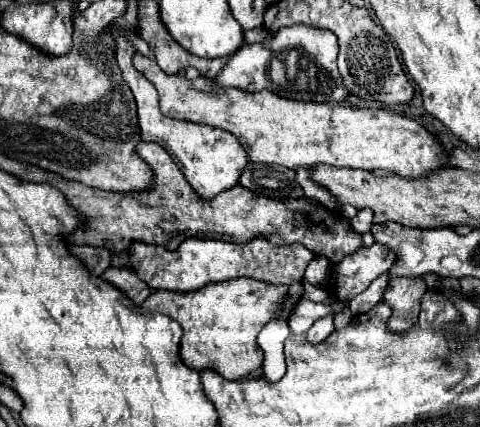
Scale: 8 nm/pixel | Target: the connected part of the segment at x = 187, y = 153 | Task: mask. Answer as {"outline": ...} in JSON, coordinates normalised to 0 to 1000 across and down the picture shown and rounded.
{"outline":[[[235,82],[235,91],[244,96],[248,162],[256,171],[260,194],[273,204],[281,237],[285,237],[294,326],[298,330],[323,326],[331,340],[340,340],[373,377],[377,405],[385,410],[394,433],[406,443],[406,452],[427,471],[440,471],[444,461],[452,461],[452,452],[465,452],[469,443],[498,433],[498,415],[506,410],[506,400],[519,382],[519,368],[515,368],[510,349],[502,349],[502,335],[477,307],[427,297],[427,293],[406,293],[406,288],[385,288],[385,283],[365,283],[365,279],[335,269],[327,208],[273,152],[273,133],[277,133],[281,115],[256,87]]]}

